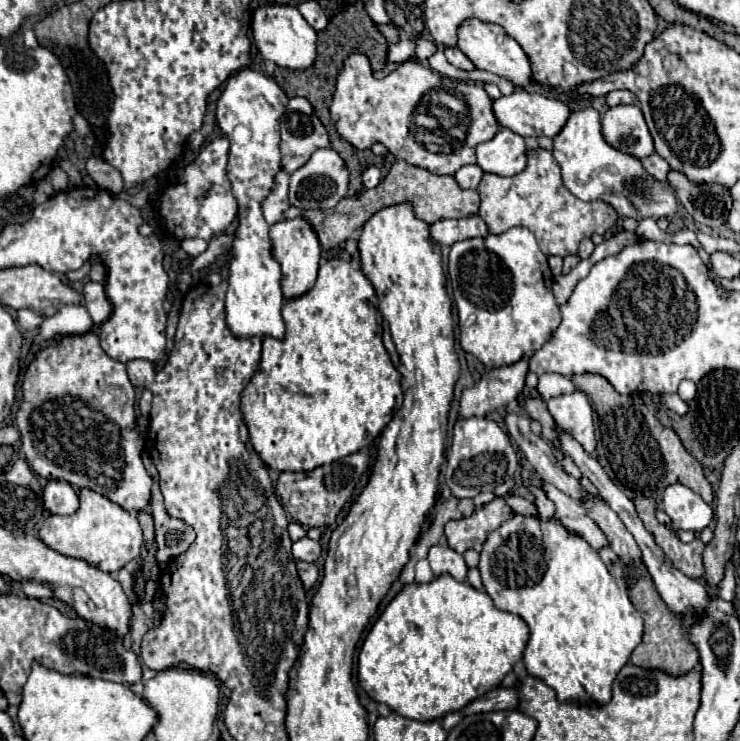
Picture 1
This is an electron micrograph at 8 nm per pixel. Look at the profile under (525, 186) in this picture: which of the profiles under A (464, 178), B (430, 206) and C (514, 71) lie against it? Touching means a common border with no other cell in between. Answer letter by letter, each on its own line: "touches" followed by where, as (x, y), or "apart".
A: touches (480, 180)
B: touches (479, 200)
C: apart

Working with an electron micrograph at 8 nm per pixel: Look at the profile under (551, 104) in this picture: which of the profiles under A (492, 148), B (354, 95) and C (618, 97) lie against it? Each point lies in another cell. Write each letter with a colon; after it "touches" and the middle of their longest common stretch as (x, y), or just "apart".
A: touches (513, 131)
B: touches (494, 114)
C: apart

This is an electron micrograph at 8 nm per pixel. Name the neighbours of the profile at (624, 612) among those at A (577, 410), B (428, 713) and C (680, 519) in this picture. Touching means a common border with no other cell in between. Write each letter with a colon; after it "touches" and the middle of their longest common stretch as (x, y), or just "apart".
A: apart
B: touches (514, 614)
C: apart

